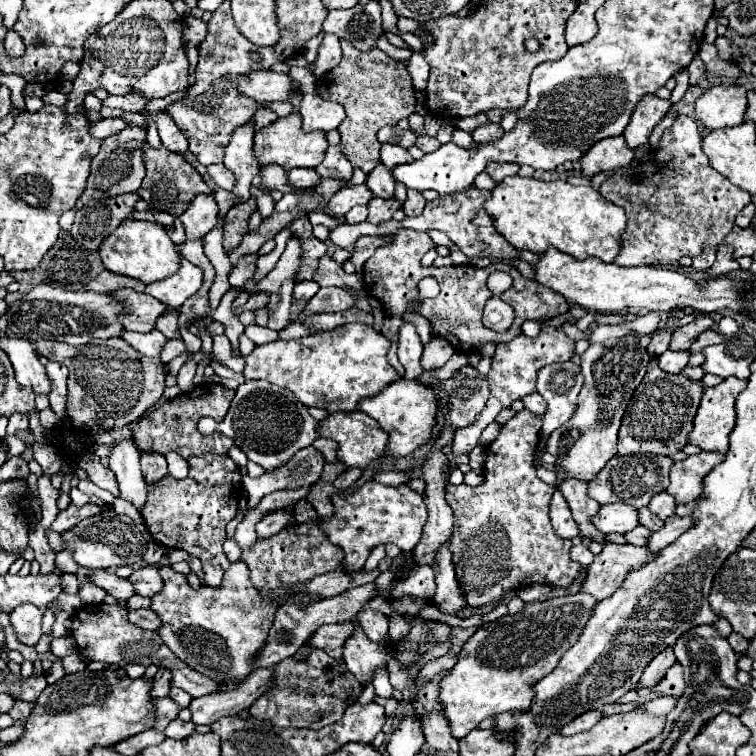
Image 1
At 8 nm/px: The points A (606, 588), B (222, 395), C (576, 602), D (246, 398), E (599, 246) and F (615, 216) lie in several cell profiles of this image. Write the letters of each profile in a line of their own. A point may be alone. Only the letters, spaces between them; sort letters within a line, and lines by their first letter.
A
B
C
D
E F

